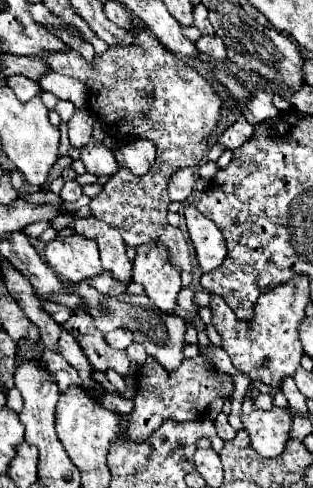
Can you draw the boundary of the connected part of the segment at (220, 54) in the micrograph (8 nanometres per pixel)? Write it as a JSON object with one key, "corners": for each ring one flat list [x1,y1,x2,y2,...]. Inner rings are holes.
{"corners":[[203,35,195,41,195,47,201,55,207,55,211,61,225,61,227,59,227,51,225,45,221,41,221,37,217,35]]}

